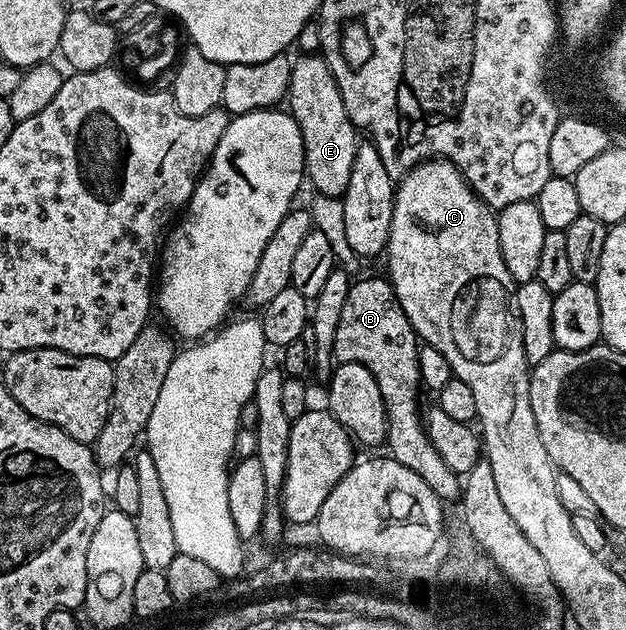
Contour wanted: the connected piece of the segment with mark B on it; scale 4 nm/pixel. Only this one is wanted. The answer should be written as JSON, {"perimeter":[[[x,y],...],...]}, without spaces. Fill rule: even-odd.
{"perimeter":[[[383,276],[362,278],[352,281],[348,288],[336,339],[333,341],[334,361],[361,364],[373,372],[373,380],[377,380],[377,388],[381,388],[387,409],[385,446],[391,449],[388,450],[390,457],[405,464],[405,468],[417,472],[417,476],[421,476],[421,480],[425,480],[425,484],[429,484],[429,488],[433,488],[441,500],[458,499],[461,494],[460,475],[453,473],[449,464],[441,460],[437,448],[433,448],[419,406],[420,339],[409,324],[409,316],[405,316],[405,308],[401,308],[401,300],[397,300],[397,292],[390,281]]]}

